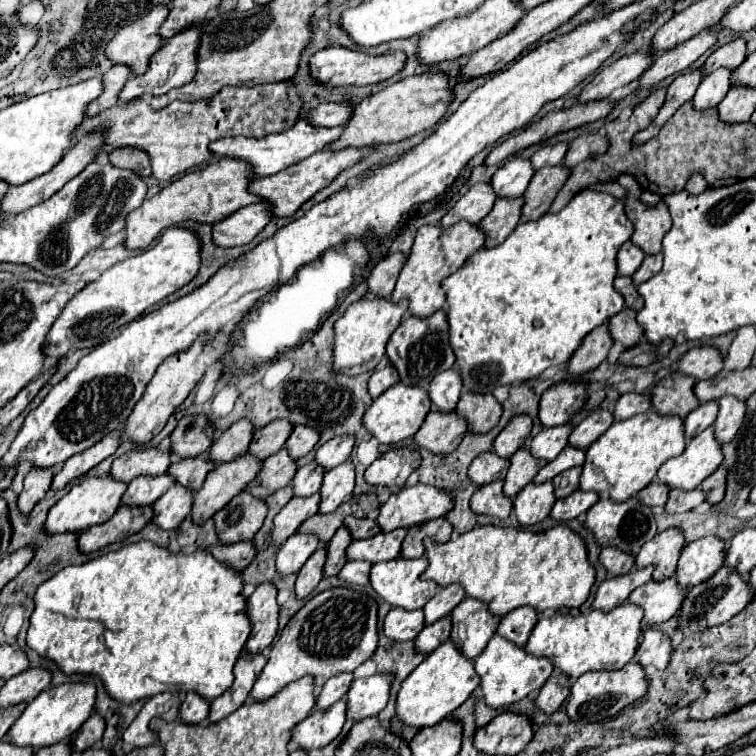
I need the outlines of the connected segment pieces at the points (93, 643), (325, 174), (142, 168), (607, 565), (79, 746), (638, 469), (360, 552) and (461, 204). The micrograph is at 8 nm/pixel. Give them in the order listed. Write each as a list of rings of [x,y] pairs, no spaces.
[[[140,541],[140,543],[132,543],[120,551],[96,557],[84,565],[70,565],[68,569],[62,569],[60,573],[56,573],[56,577],[44,581],[44,585],[38,587],[36,595],[34,595],[34,611],[30,615],[30,627],[28,627],[28,635],[26,635],[26,645],[34,651],[38,651],[40,657],[50,659],[52,663],[56,663],[56,667],[64,673],[64,675],[94,675],[102,681],[102,685],[106,687],[106,693],[122,703],[122,705],[130,705],[136,703],[140,699],[150,699],[158,693],[166,693],[166,691],[194,691],[198,693],[202,699],[206,701],[214,701],[220,693],[224,693],[232,681],[232,667],[246,643],[250,635],[250,621],[246,617],[246,599],[242,595],[242,577],[228,569],[222,563],[216,563],[216,559],[206,553],[206,551],[194,551],[194,553],[168,553],[162,547],[156,547],[150,541]]]
[[[346,147],[346,149],[324,149],[320,153],[316,153],[314,157],[308,157],[296,165],[290,165],[288,169],[276,173],[276,175],[268,175],[268,177],[256,177],[250,183],[250,191],[270,203],[274,203],[274,213],[276,217],[292,217],[308,199],[312,199],[320,189],[328,187],[344,169],[356,165],[360,159],[364,159],[366,155],[370,155],[374,151],[374,147]]]
[[[120,147],[120,149],[114,149],[110,155],[108,155],[110,163],[116,165],[116,167],[122,167],[122,169],[134,169],[136,173],[140,173],[142,177],[148,177],[152,173],[152,167],[150,167],[150,157],[140,151],[140,149],[134,149],[134,147]]]
[[[604,547],[600,553],[600,563],[606,569],[606,577],[614,575],[626,575],[634,567],[634,557],[628,553],[620,553],[618,549],[608,549]]]
[[[92,715],[84,721],[84,725],[78,729],[74,741],[72,741],[72,751],[74,753],[82,753],[86,751],[88,747],[96,745],[100,739],[102,739],[102,733],[104,733],[104,719],[100,715]]]
[[[650,409],[626,421],[614,421],[598,441],[586,449],[586,461],[580,475],[580,491],[606,495],[610,501],[626,501],[644,489],[660,469],[660,465],[686,447],[684,427],[680,417],[662,417]]]
[[[394,529],[390,533],[378,533],[372,539],[352,541],[346,549],[348,561],[368,561],[368,563],[380,563],[396,559],[400,553],[400,543],[406,535],[406,529]]]
[[[478,183],[470,187],[470,191],[442,217],[440,225],[450,227],[458,221],[468,221],[472,225],[478,225],[482,217],[486,217],[496,201],[496,195],[492,193],[490,183]]]

